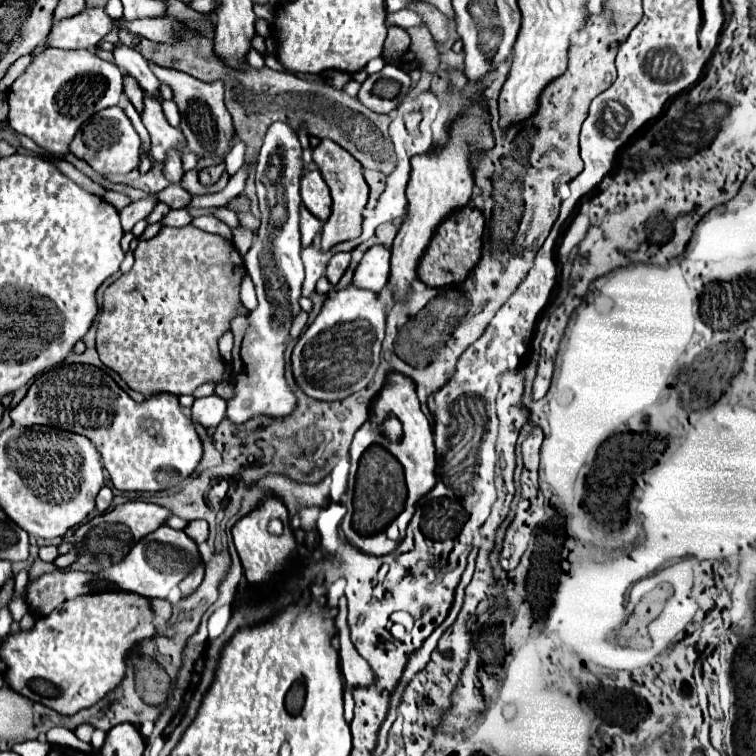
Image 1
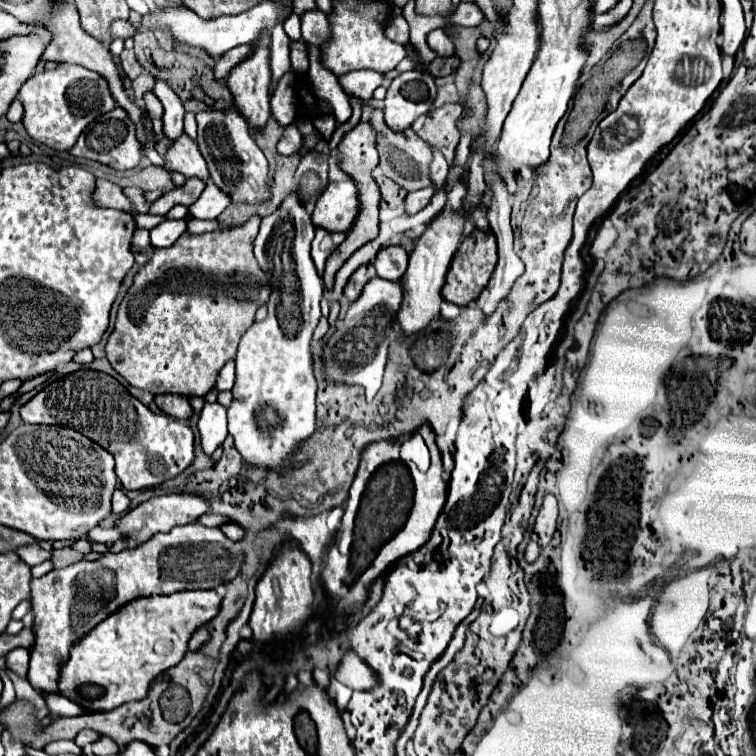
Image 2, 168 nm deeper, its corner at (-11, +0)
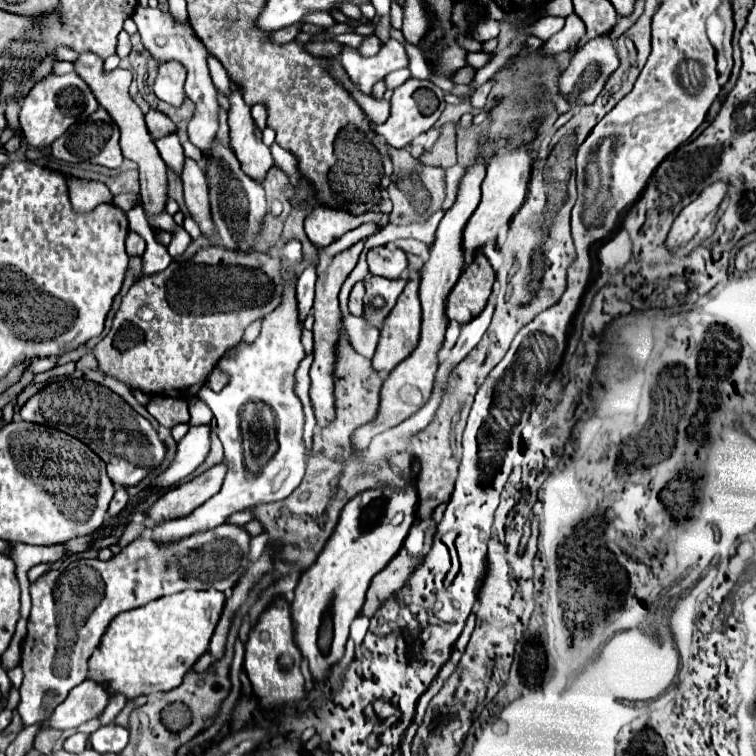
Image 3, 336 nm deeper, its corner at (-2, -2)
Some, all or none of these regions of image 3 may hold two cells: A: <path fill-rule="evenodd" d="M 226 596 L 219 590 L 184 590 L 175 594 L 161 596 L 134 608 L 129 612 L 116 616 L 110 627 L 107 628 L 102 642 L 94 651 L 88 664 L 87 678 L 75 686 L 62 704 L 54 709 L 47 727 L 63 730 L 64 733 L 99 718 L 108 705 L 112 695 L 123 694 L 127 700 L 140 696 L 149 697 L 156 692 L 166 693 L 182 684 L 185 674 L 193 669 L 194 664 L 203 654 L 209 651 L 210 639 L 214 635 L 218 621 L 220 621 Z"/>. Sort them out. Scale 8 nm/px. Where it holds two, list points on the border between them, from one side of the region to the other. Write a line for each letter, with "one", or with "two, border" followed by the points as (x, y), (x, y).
A: two, border (87, 678), (100, 678), (108, 686), (108, 692), (111, 695)

